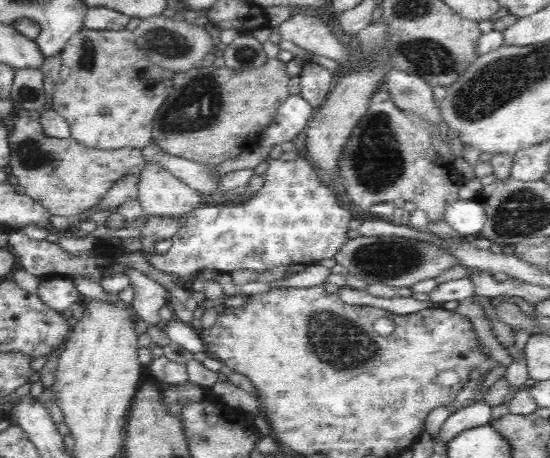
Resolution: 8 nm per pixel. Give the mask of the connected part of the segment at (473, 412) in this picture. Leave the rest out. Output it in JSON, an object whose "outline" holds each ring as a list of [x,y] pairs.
{"outline":[[[471,401],[467,407],[460,411],[452,412],[447,417],[447,421],[441,428],[437,439],[450,442],[455,436],[458,436],[462,431],[483,427],[490,423],[492,408],[490,403],[486,401]]]}

